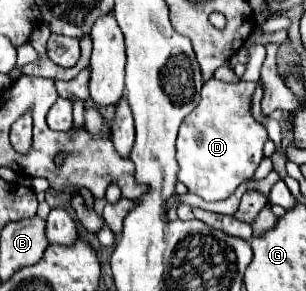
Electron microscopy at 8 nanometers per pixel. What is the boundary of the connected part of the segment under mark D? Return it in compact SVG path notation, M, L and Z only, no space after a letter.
M218 79L206 81L198 107L180 127L176 141L176 159L180 165L178 181L204 201L228 199L240 183L254 177L260 161L264 159L262 147L268 133L250 115L250 99L256 86L255 82L242 80L237 83L224 83Z

